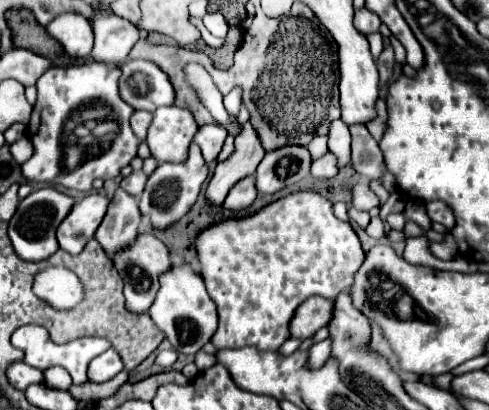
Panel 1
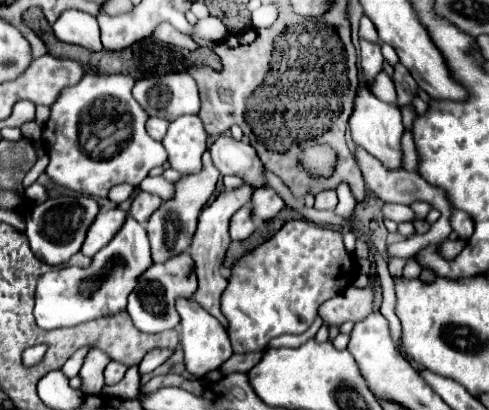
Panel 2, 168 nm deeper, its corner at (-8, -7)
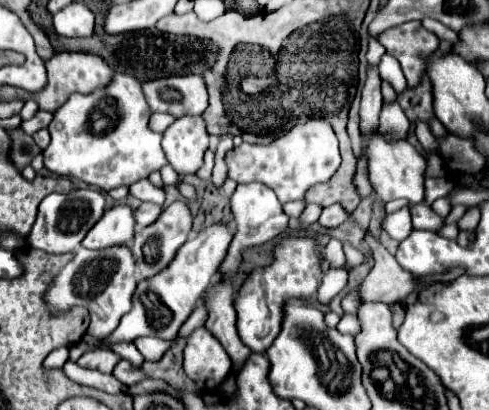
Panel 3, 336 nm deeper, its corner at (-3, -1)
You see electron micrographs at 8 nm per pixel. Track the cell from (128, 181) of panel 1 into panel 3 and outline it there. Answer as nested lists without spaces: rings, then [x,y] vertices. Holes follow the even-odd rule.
[[[143,202],[143,204],[135,210],[137,230],[141,230],[141,228],[145,228],[145,226],[151,226],[151,222],[155,222],[155,218],[159,218],[159,214],[161,214],[161,206]]]

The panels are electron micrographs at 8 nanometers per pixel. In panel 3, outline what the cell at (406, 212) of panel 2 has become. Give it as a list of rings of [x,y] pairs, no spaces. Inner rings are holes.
[[[427,204],[411,206],[411,216],[413,216],[413,228],[417,230],[439,232],[439,228],[445,224],[445,220],[439,214],[435,214]]]

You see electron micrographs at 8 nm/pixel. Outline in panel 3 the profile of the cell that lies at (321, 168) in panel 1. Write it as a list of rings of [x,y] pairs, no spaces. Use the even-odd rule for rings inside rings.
[[[307,204],[305,210],[303,210],[301,216],[299,216],[299,222],[301,222],[301,224],[313,224],[313,222],[319,220],[319,214],[321,214],[321,206],[317,206],[317,204]]]

